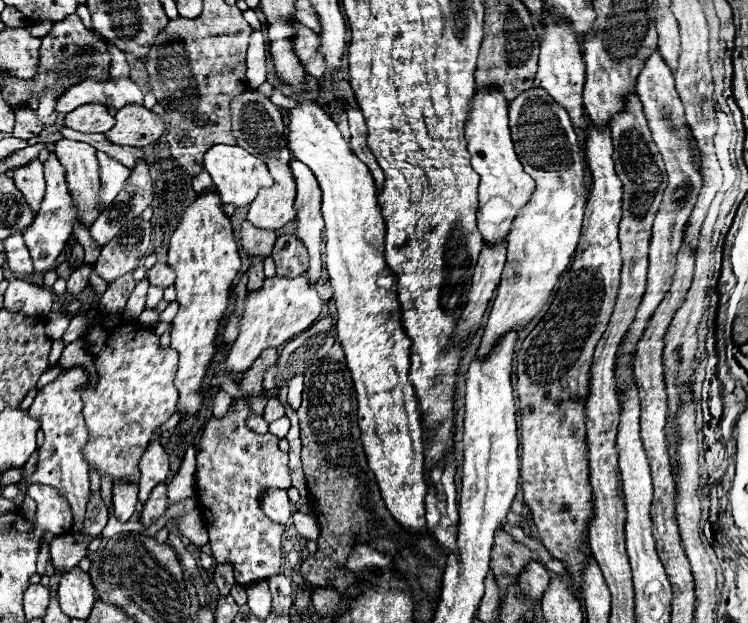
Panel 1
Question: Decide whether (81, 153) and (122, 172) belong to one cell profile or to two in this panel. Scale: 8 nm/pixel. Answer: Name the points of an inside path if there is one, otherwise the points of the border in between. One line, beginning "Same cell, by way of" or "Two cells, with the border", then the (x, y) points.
Two cells, with the border (97, 151), (97, 159), (100, 165), (100, 178), (102, 181), (102, 193), (100, 194), (99, 203), (99, 211), (101, 211)

